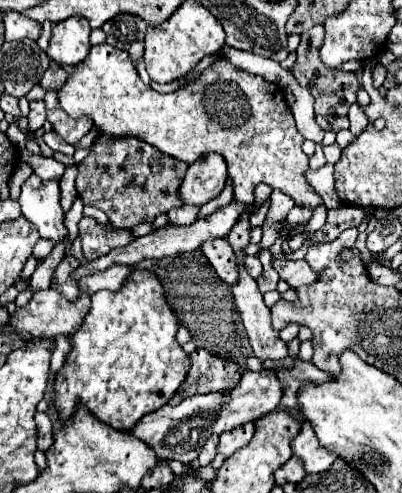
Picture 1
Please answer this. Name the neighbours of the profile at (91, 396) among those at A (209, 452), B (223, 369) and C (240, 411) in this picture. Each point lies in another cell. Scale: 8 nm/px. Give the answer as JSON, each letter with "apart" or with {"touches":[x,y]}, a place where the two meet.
{"A":"apart","B":{"touches":[186,374]},"C":{"touches":[147,414]}}

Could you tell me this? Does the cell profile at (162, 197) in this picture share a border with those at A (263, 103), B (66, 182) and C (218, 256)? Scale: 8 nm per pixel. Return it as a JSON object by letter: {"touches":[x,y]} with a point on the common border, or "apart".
{"A":{"touches":[147,144]},"B":{"touches":[75,180]},"C":"apart"}

